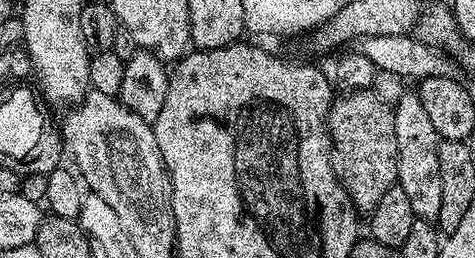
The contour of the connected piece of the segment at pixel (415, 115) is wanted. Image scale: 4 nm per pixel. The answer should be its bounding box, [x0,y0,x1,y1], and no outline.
[393,90,441,220]

